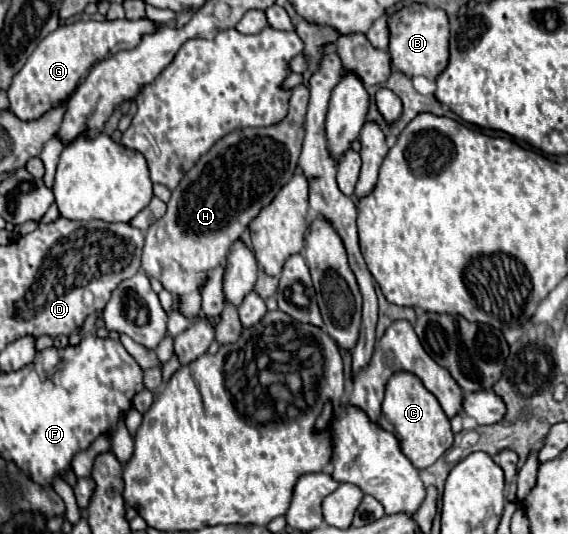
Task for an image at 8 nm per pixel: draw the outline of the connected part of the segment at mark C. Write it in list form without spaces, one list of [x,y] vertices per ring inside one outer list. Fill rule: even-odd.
[[[401,371],[401,373],[395,373],[387,381],[383,411],[381,411],[381,417],[379,417],[377,423],[397,437],[403,455],[417,469],[431,467],[453,445],[453,431],[451,431],[449,419],[443,413],[439,401],[411,373]]]

